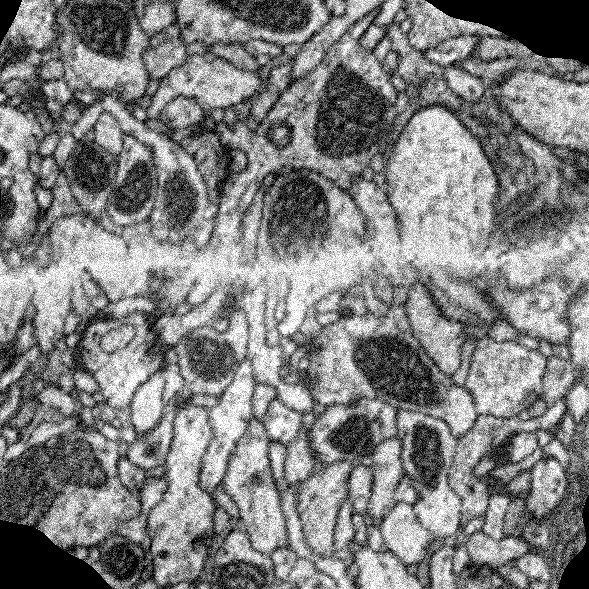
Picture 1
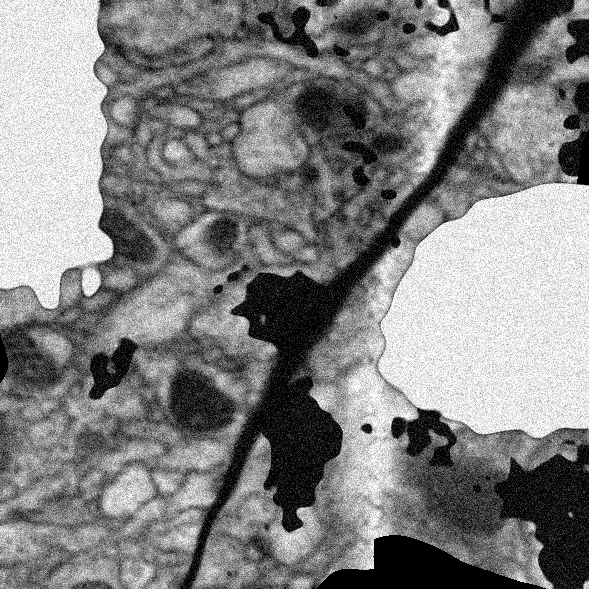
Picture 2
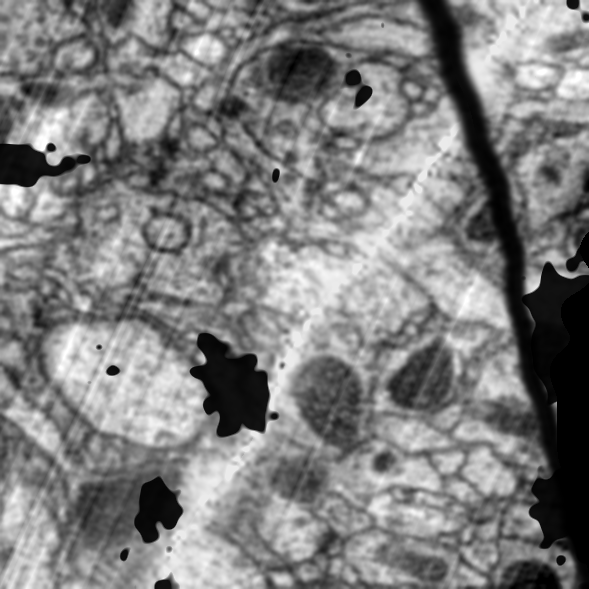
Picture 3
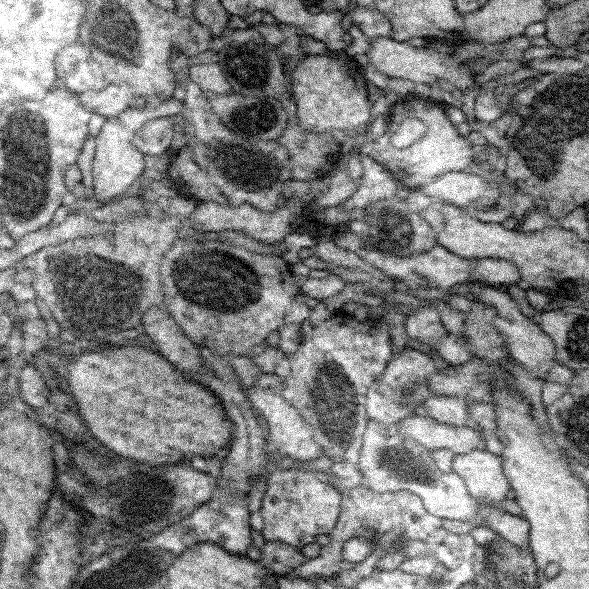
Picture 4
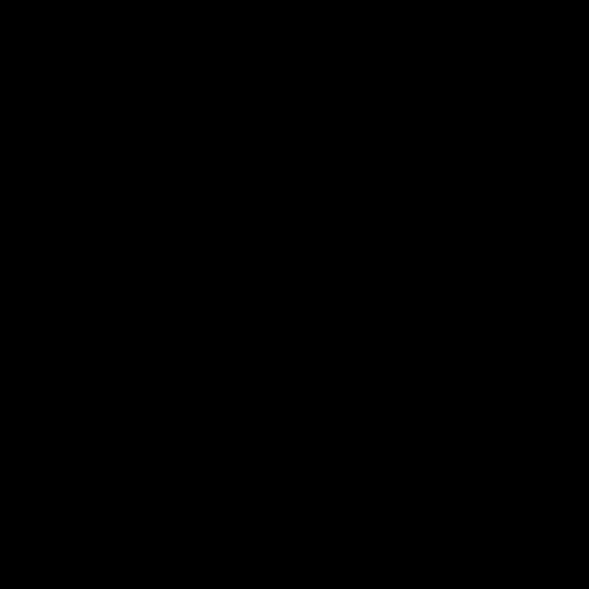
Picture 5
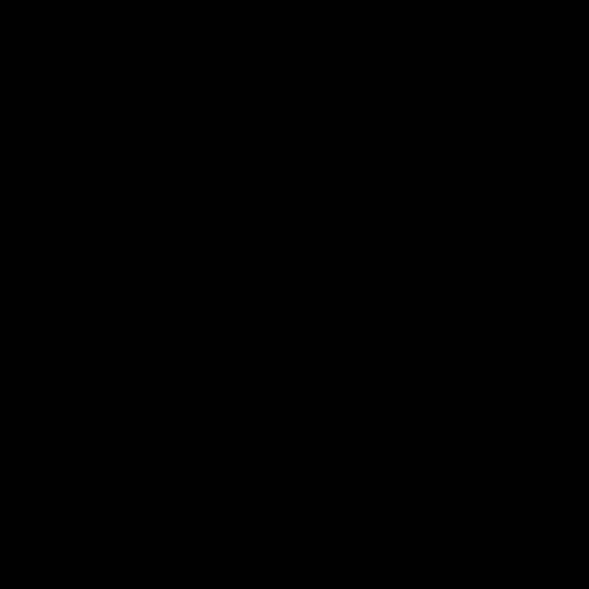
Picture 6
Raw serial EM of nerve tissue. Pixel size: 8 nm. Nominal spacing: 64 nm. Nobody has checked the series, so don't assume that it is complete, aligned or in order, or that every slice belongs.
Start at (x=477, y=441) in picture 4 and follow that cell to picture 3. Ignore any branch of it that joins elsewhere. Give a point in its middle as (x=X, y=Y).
(x=410, y=435)

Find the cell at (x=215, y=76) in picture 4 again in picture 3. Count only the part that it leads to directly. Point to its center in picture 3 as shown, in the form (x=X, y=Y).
(x=207, y=49)

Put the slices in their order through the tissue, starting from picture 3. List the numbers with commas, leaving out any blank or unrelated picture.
3, 2, 1, 4

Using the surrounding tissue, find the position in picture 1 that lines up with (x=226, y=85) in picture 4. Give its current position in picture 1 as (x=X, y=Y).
(x=112, y=155)

